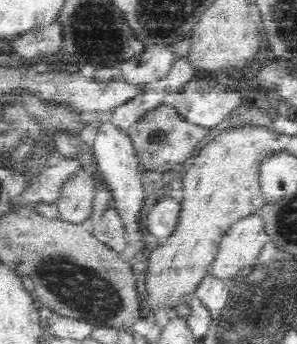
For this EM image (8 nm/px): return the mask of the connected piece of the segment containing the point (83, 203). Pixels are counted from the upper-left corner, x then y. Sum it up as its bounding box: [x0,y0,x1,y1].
[56,170,94,225]

